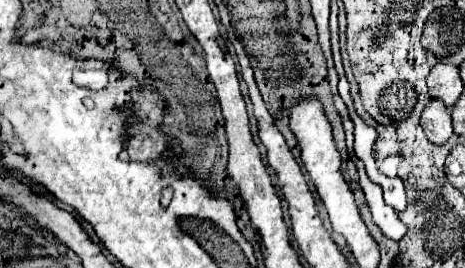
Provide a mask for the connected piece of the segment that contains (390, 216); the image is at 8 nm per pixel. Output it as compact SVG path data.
M359 163L359 185L367 197L367 203L369 203L369 209L371 209L371 215L373 215L373 221L381 227L383 235L393 239L393 241L399 241L403 239L403 235L407 233L407 225L401 223L399 219L399 213L389 207L385 201L383 201L383 191L379 189L379 185L375 185L367 173L365 173L365 167L363 163Z

